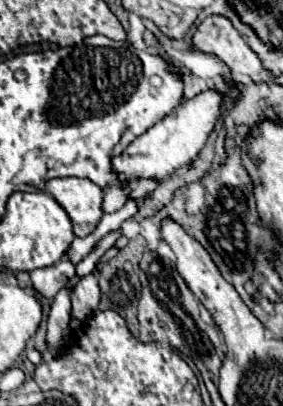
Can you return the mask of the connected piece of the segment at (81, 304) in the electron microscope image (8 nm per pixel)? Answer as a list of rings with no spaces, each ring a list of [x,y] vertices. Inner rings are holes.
[[[92,273],[90,277],[82,277],[82,281],[74,287],[72,293],[72,319],[86,321],[90,315],[94,315],[100,301],[100,289],[98,289],[98,277]]]

